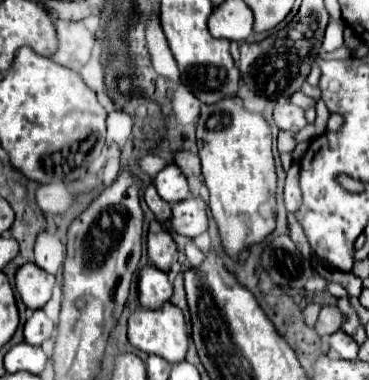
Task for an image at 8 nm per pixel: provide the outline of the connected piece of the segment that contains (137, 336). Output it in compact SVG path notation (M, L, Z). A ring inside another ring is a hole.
M165 303L163 307L151 311L151 309L137 309L129 317L129 343L145 353L153 353L163 357L169 363L179 363L185 359L187 353L187 327L185 317L179 307L173 303Z

